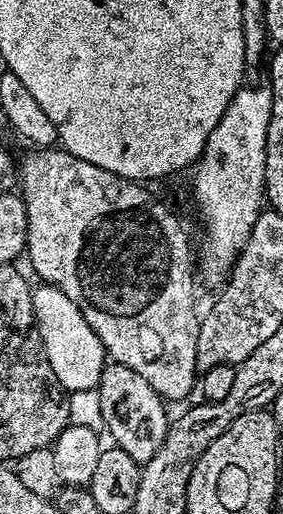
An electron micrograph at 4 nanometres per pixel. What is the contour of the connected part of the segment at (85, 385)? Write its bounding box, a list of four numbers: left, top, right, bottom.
[32,283,106,394]

